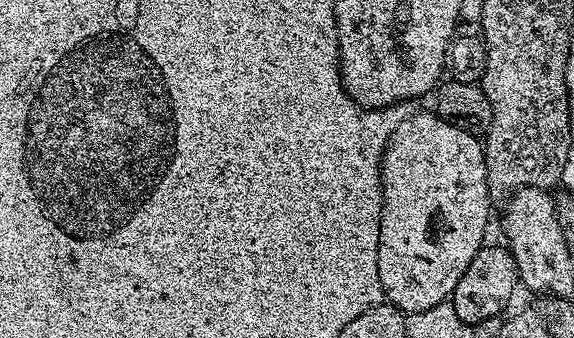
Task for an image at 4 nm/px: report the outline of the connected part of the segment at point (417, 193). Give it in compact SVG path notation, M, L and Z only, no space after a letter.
M413 112L390 136L388 147L384 153L384 164L380 167L380 178L384 181L384 211L380 217L380 247L378 248L378 280L382 280L384 297L391 305L404 311L405 315L421 313L436 304L449 301L458 284L462 280L462 272L470 268L470 260L479 252L480 247L485 245L484 233L488 230L488 202L490 195L488 192L488 169L484 163L484 147L481 139L471 129L461 125L448 122L441 118L436 112L430 114L420 114Z

